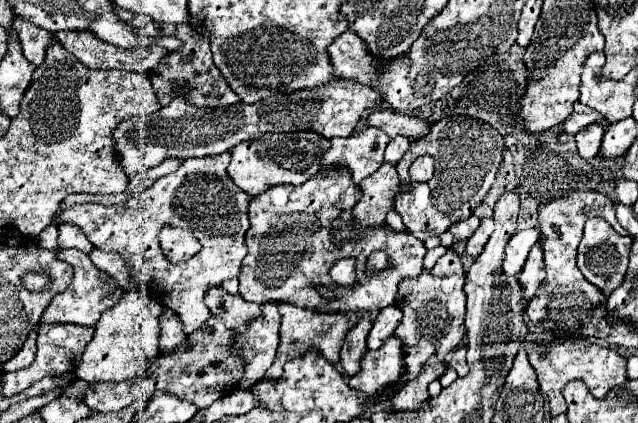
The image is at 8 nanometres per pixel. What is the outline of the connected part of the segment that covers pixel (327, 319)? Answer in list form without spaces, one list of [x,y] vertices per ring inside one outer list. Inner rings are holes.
[[[279,304],[279,312],[281,312],[281,344],[277,348],[277,358],[273,362],[273,366],[267,370],[267,376],[271,378],[279,378],[283,372],[283,364],[287,360],[291,360],[295,356],[295,352],[305,352],[311,346],[317,346],[321,350],[321,354],[325,354],[325,358],[329,358],[333,364],[339,362],[339,348],[341,348],[341,340],[345,338],[349,326],[349,320],[343,314],[327,314],[327,312],[317,312],[317,310],[307,310],[295,304]]]

